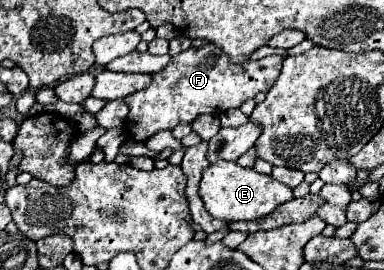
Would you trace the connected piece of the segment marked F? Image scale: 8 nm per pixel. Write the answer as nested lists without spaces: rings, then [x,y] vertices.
[[[210,43],[198,49],[190,47],[172,57],[164,71],[154,73],[154,83],[148,89],[124,97],[126,105],[130,107],[124,131],[130,139],[146,143],[152,135],[160,131],[172,131],[180,123],[192,123],[202,113],[220,115],[228,109],[236,109],[244,101],[254,99],[256,93],[266,93],[276,83],[280,69],[280,55],[264,57],[260,61],[246,61],[238,67],[230,67],[230,63],[226,63],[226,55],[218,47]]]

